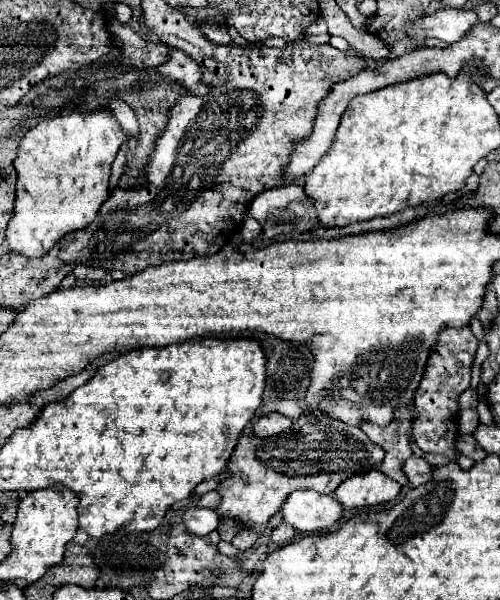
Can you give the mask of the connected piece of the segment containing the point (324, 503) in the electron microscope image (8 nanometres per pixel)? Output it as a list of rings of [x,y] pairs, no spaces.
[[[314,490],[290,494],[280,512],[286,524],[298,528],[298,532],[304,534],[332,530],[344,516],[344,508],[338,500]]]

